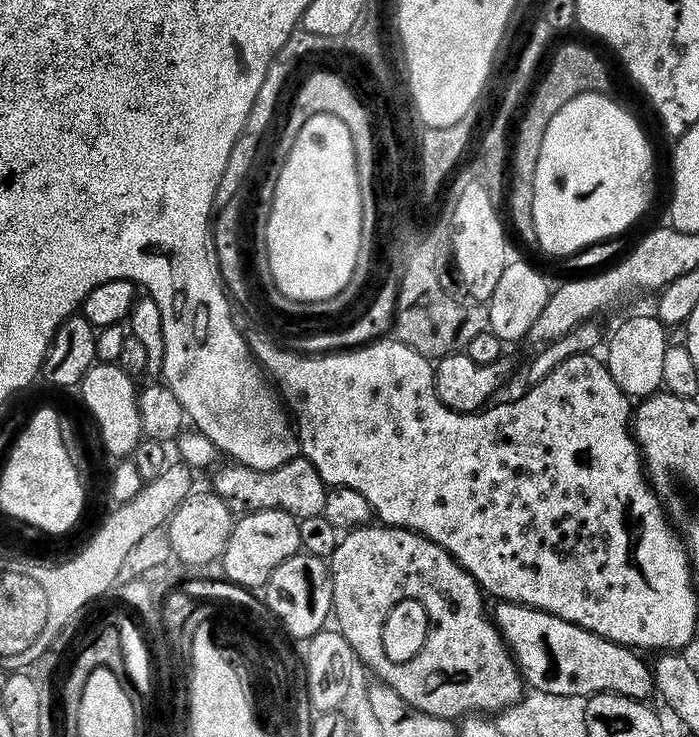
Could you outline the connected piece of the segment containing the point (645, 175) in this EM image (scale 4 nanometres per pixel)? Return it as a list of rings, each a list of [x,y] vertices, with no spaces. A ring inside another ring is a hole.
[[[599,92],[574,98],[574,102],[558,110],[554,122],[550,122],[550,130],[546,130],[534,178],[534,226],[536,244],[548,256],[572,256],[591,244],[622,235],[643,218],[652,200],[652,183],[656,180],[652,144],[639,122],[612,98]]]

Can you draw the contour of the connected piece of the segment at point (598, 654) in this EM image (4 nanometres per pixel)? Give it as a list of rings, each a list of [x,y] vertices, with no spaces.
[[[497,603],[494,619],[512,650],[520,675],[527,687],[555,696],[591,698],[599,692],[617,692],[641,702],[654,692],[654,672],[640,661],[641,653],[623,644],[615,644],[585,628],[574,626],[548,612],[521,604]]]

